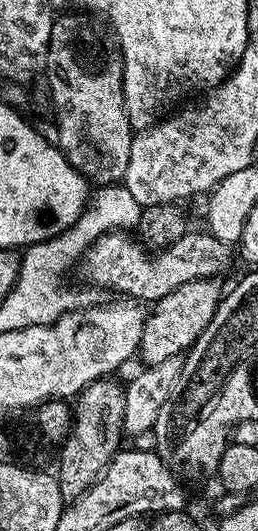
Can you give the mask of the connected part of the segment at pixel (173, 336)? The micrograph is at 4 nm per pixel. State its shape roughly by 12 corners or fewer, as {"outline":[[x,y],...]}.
{"outline":[[216,279],[178,285],[144,316],[139,358],[183,356],[210,325]]}

